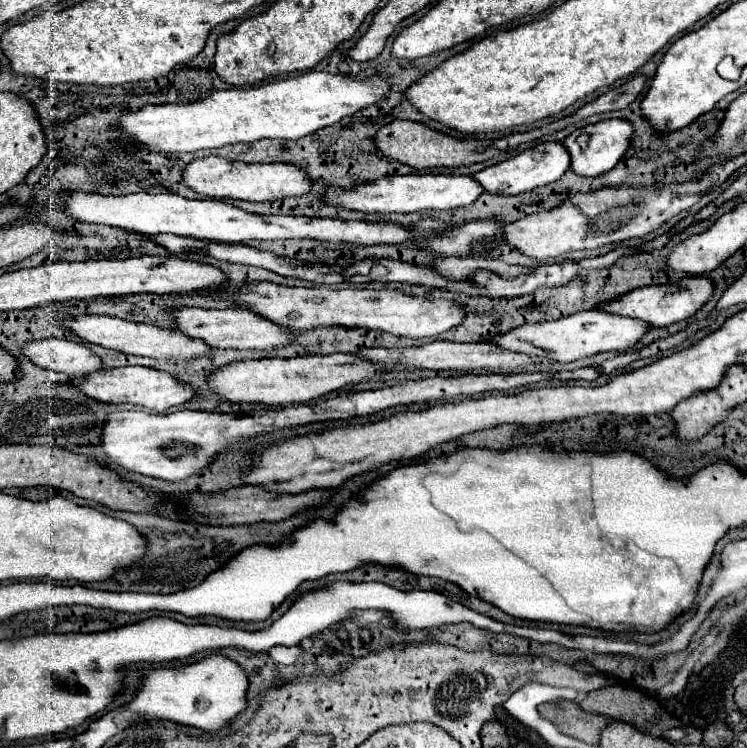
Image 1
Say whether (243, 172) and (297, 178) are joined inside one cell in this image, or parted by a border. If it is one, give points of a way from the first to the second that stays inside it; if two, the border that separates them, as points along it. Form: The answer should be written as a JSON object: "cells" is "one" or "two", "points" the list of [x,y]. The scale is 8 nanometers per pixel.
{"cells":"one","points":[[270,176]]}

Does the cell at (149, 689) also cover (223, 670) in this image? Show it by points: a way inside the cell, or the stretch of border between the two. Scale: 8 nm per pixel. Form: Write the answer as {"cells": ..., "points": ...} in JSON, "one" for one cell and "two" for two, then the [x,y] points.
{"cells":"one","points":[[220,680]]}

